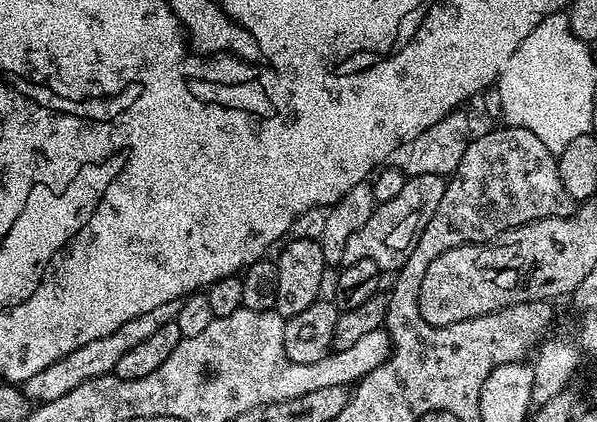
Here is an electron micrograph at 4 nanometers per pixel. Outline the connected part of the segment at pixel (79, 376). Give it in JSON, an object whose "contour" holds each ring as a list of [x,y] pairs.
{"contour":[[[180,301],[161,303],[159,307],[154,307],[154,311],[142,311],[142,315],[134,315],[134,319],[130,319],[130,323],[122,323],[118,331],[110,331],[110,335],[102,335],[102,339],[94,339],[86,343],[86,347],[77,347],[74,351],[70,351],[70,355],[62,355],[62,359],[50,363],[50,367],[38,371],[38,375],[30,375],[30,379],[22,382],[24,396],[32,403],[62,399],[62,395],[66,395],[66,391],[74,391],[78,383],[109,376],[115,370],[118,359],[126,355],[126,351],[130,351],[138,343],[142,343],[147,336],[158,331],[158,327],[175,321],[180,307]]]}

